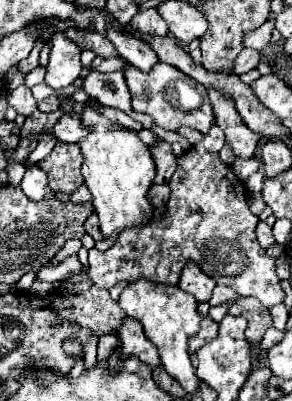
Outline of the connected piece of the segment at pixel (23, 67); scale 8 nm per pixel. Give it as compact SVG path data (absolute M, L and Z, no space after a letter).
M35 41L35 47L31 49L31 53L29 53L29 57L27 59L23 59L21 63L17 63L17 69L25 75L25 73L29 73L29 71L33 71L37 65L39 65L39 51L41 51L41 47L43 47L43 41Z

